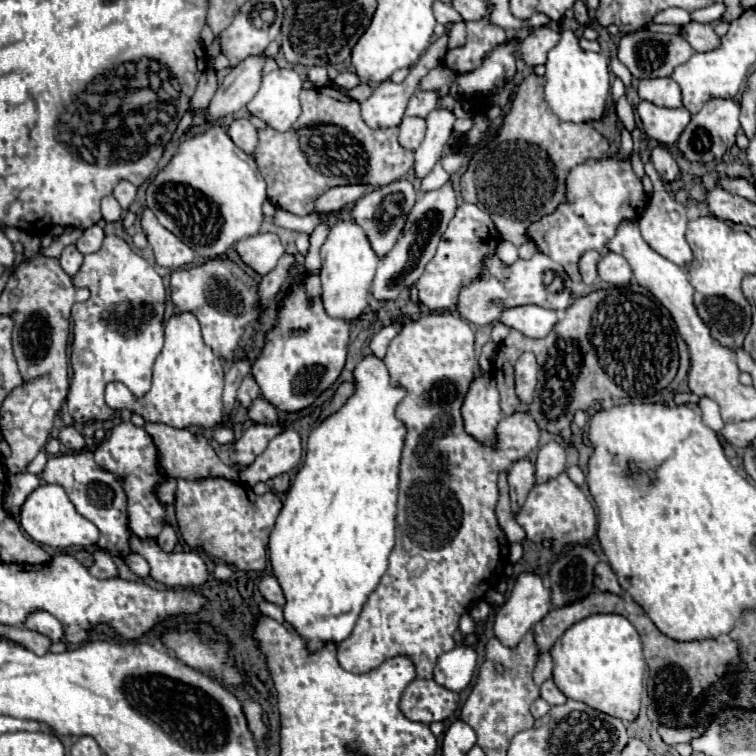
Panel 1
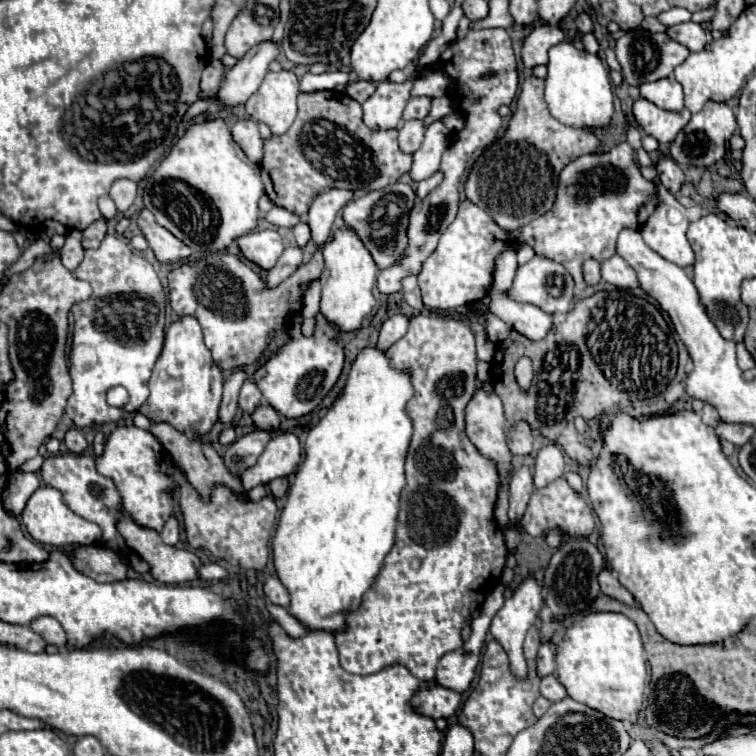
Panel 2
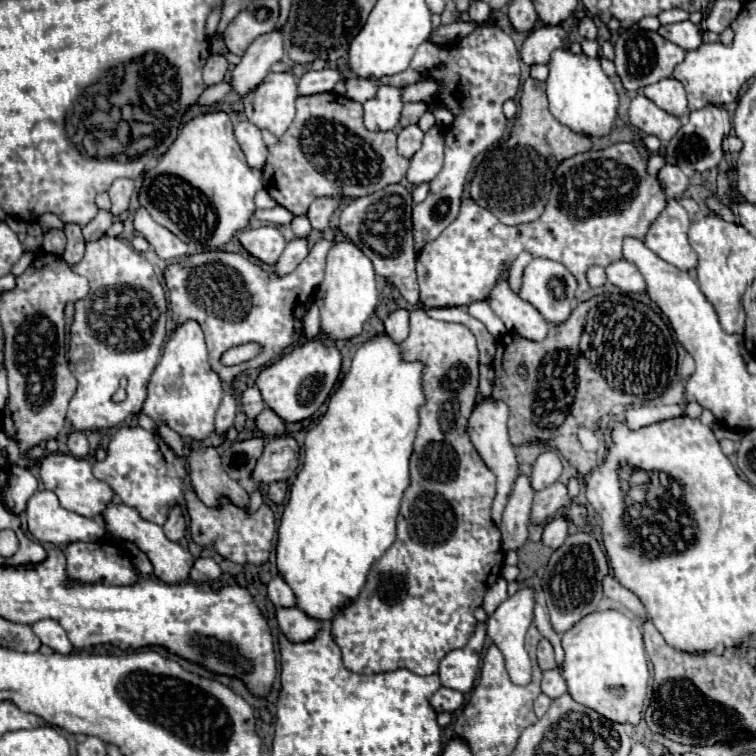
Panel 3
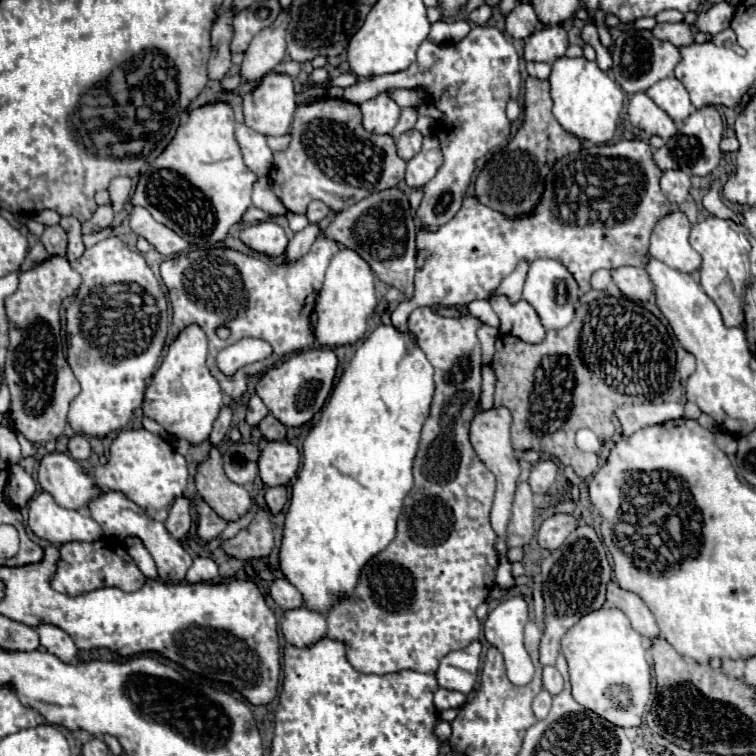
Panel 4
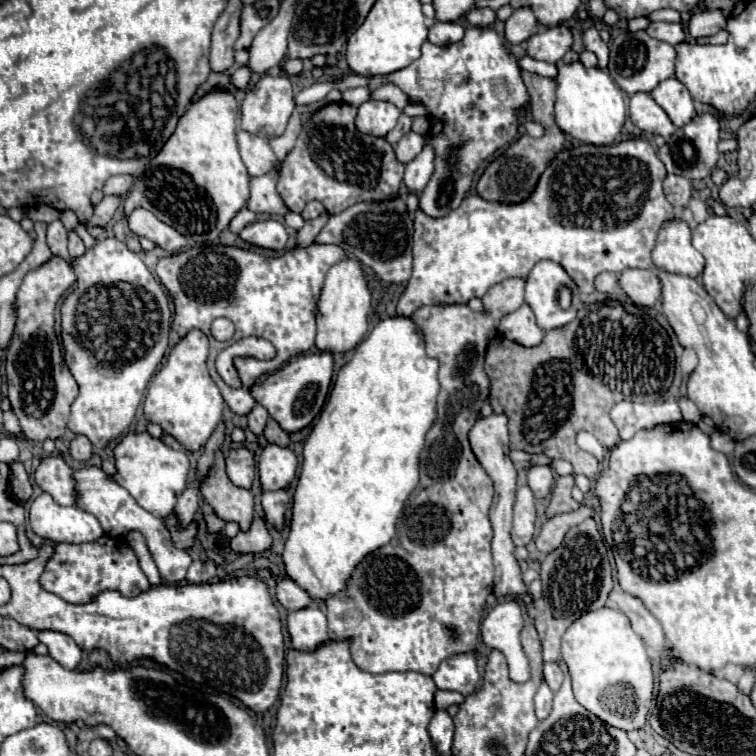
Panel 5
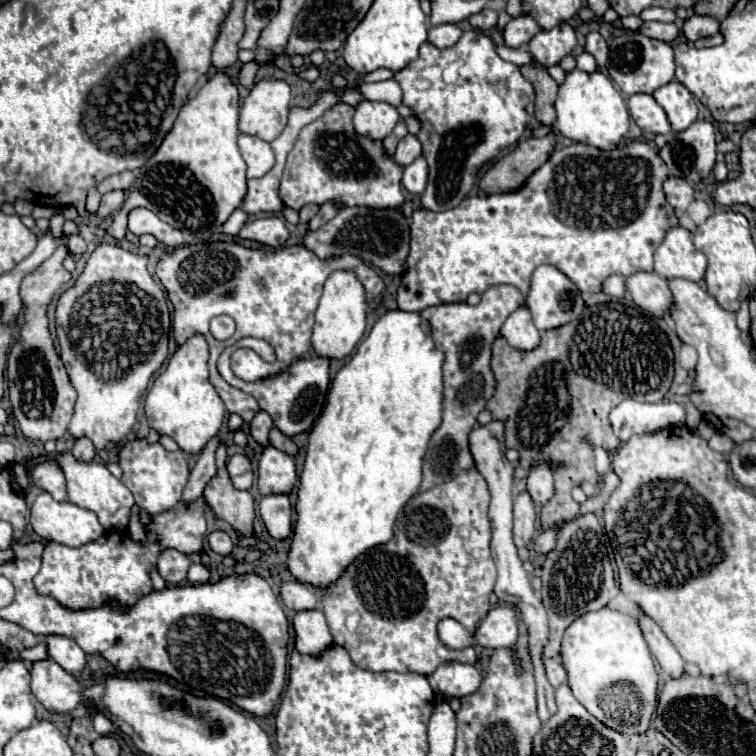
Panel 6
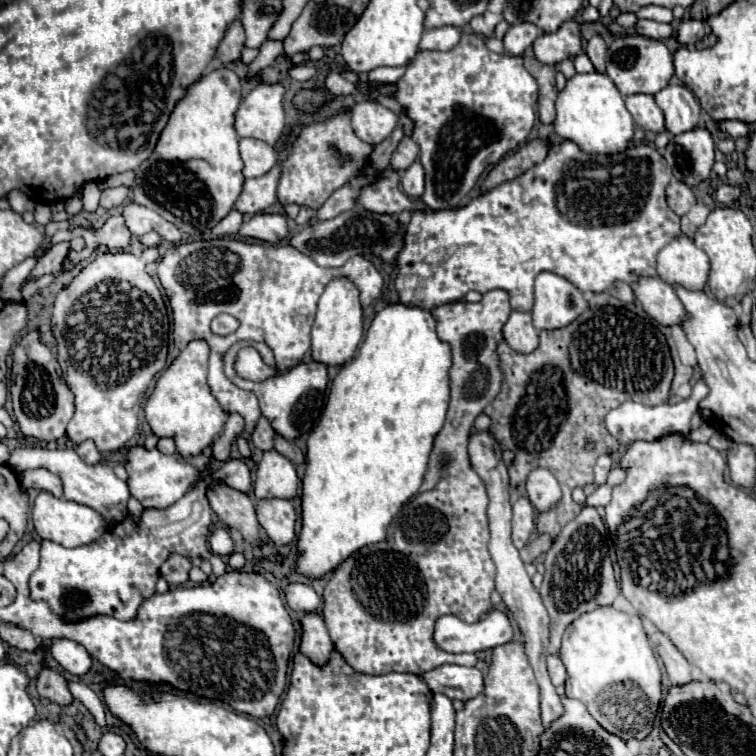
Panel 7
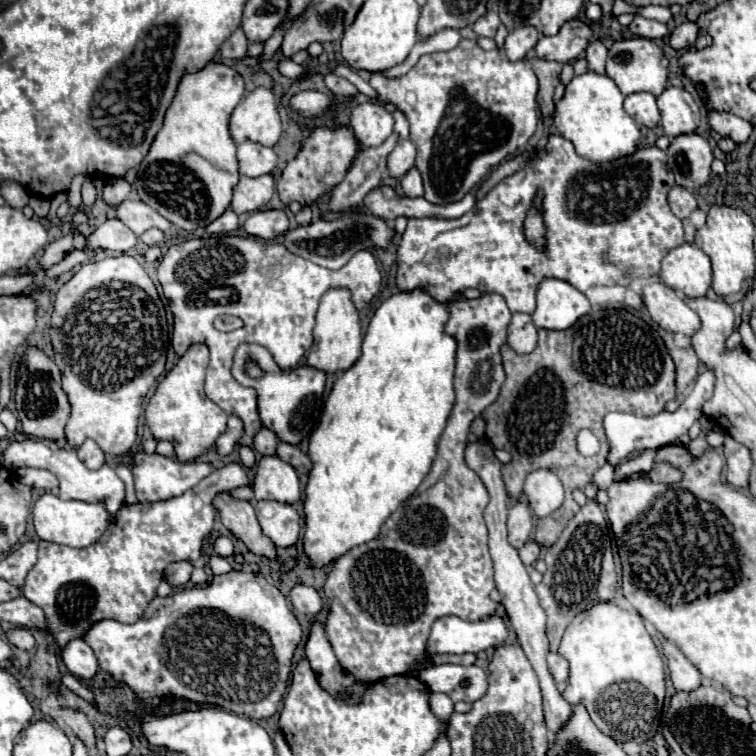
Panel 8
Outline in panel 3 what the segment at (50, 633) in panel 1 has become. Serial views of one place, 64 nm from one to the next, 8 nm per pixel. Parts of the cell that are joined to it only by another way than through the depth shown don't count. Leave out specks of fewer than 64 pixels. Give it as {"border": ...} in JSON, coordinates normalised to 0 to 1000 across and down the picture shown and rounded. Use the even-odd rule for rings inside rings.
{"border":[[[66,817],[50,820],[48,825],[42,825],[42,833],[56,847],[56,852],[66,854],[69,860],[74,860],[79,865],[93,865],[95,862],[95,852],[87,841],[87,833],[74,820],[66,820]]]}

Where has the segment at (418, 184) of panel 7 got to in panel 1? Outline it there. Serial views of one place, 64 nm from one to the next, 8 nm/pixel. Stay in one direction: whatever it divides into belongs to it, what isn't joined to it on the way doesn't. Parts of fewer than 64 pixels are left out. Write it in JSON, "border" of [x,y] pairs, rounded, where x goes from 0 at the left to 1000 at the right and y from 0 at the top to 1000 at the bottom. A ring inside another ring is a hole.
{"border":[[[577,143],[563,153],[563,183],[558,185],[556,196],[548,201],[548,225],[553,235],[561,235],[582,209],[598,172],[601,172],[603,153],[593,143]]]}

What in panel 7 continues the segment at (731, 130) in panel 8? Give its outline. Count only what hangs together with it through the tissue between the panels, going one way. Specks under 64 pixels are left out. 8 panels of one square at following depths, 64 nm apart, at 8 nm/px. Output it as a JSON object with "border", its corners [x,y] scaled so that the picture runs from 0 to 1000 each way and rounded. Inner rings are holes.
{"border":[[[960,159],[960,161],[950,161],[950,164],[952,164],[952,169],[955,169],[958,175],[963,175],[968,183],[987,180],[989,172],[992,172],[989,164],[984,164],[984,161],[974,161],[974,159]]]}

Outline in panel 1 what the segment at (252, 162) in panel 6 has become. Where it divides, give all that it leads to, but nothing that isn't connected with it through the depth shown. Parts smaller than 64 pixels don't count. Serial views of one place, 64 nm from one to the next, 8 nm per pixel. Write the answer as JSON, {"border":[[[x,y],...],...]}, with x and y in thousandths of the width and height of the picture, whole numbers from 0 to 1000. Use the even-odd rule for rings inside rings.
{"border":[[[310,159],[302,169],[302,180],[307,183],[307,188],[320,196],[325,204],[333,204],[336,196],[339,196],[339,185],[341,185],[341,177],[339,177],[339,169],[328,161],[328,159]]]}

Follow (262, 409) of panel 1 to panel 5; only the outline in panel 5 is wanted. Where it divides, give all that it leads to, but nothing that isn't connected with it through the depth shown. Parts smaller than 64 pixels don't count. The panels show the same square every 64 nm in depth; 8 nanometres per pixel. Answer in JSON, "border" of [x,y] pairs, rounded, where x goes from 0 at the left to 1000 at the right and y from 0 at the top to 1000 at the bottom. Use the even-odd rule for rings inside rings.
{"border":[[[354,553],[352,566],[349,566],[349,579],[352,579],[357,587],[370,587],[370,590],[381,590],[381,587],[384,587],[381,574],[370,566],[370,561],[368,561],[362,553]]]}

